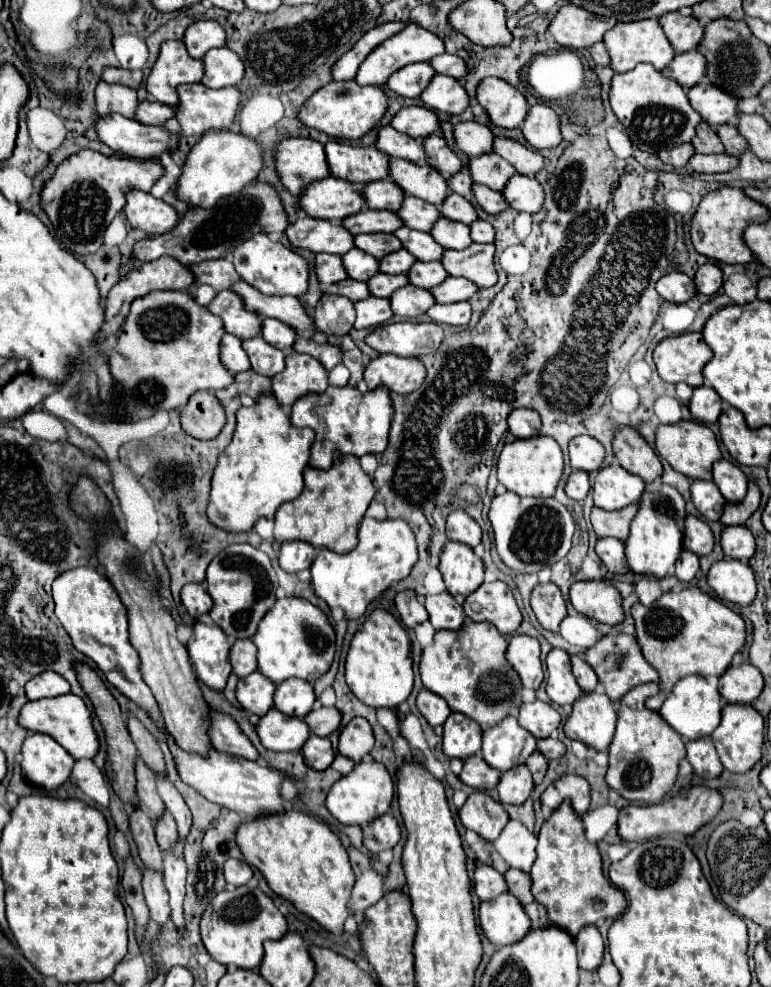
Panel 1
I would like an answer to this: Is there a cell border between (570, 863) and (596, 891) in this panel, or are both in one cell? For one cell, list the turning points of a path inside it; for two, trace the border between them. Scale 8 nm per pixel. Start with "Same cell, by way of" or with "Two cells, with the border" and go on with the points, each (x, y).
Same cell, by way of (581, 879)

